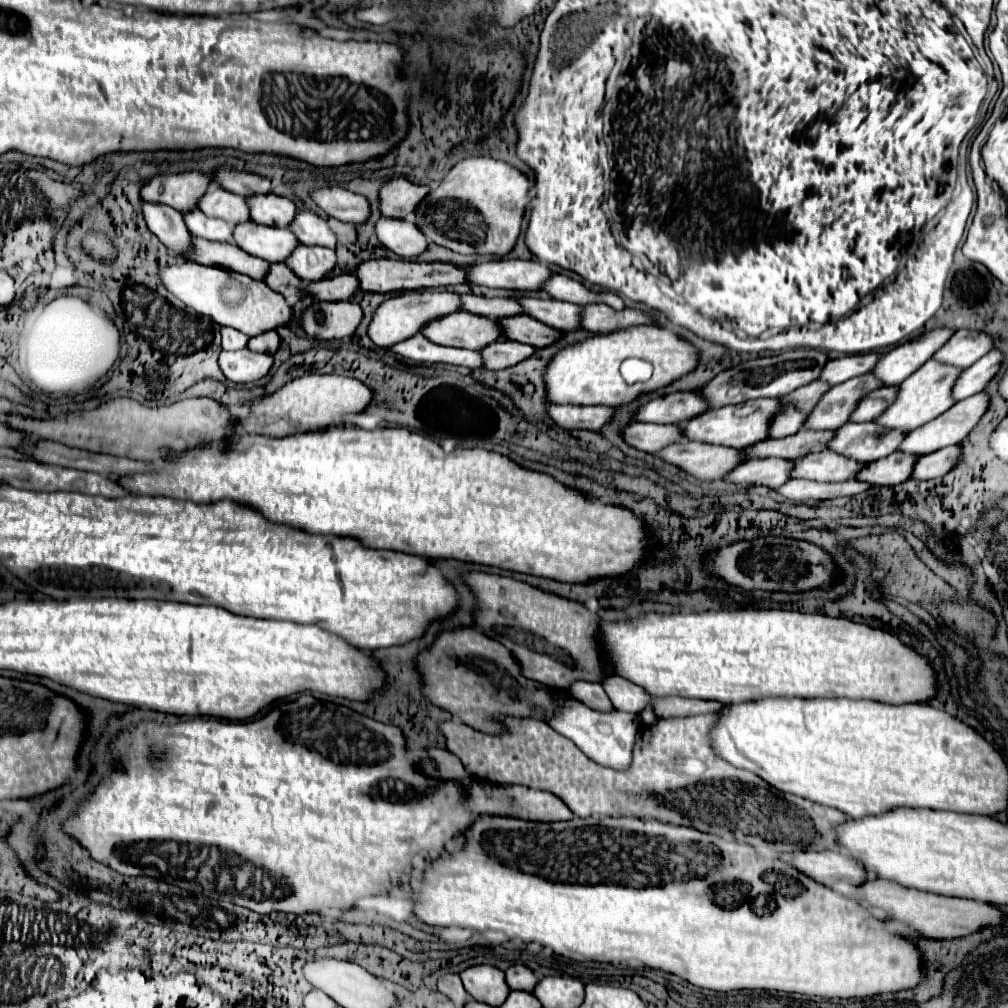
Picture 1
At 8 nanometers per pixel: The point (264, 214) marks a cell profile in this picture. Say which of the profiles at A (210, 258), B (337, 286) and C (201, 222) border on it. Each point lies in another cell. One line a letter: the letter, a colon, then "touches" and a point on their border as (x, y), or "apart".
A: apart
B: apart
C: apart

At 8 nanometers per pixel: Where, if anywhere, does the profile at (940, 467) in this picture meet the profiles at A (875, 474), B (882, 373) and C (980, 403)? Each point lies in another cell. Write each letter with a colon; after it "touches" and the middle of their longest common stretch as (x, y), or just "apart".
A: touches (914, 466)
B: apart
C: touches (939, 449)

